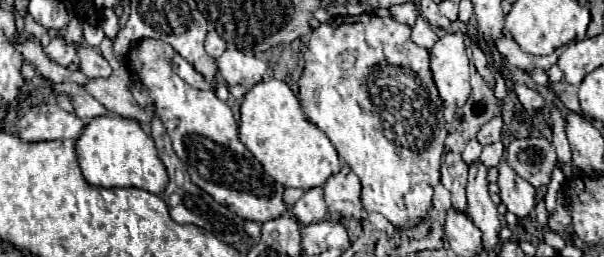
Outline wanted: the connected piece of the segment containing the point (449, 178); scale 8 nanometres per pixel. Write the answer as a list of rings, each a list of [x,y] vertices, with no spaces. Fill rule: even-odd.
[[[447,152],[447,158],[441,166],[441,184],[449,190],[451,194],[451,204],[465,212],[467,210],[467,200],[465,200],[465,184],[467,184],[467,164],[463,162],[461,154],[457,152]]]

